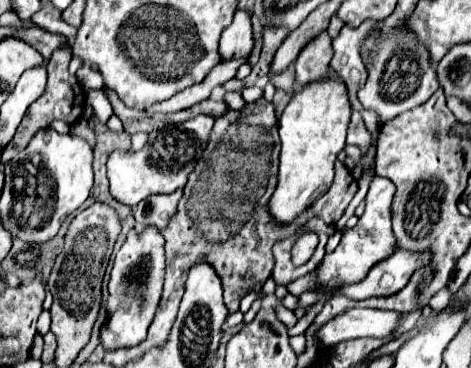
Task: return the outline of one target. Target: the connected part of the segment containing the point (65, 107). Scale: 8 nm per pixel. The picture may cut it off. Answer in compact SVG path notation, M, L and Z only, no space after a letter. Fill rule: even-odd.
M61 47L61 49L55 49L55 51L53 51L51 59L47 61L47 89L45 89L45 93L43 93L37 101L33 101L33 103L29 105L27 115L23 117L23 121L21 121L17 133L15 133L15 139L11 139L11 143L7 145L7 149L3 149L3 155L1 155L1 157L3 157L3 163L11 161L19 151L23 151L23 149L29 145L31 137L33 137L39 129L49 127L51 121L61 119L61 121L65 121L67 125L73 125L73 123L81 117L81 113L83 113L83 101L85 101L85 99L83 99L83 93L81 93L81 89L79 89L77 79L71 77L71 73L67 71L69 61L71 61L71 55L73 55L73 53L71 53L69 47Z

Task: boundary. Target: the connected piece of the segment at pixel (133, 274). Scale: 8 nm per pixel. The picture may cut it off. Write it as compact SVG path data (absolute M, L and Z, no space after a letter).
M145 227L141 233L129 231L123 247L115 255L115 263L109 279L109 319L101 329L101 343L105 349L115 347L133 347L141 343L147 335L147 327L157 311L163 275L165 275L165 251L163 251L163 235L155 227Z

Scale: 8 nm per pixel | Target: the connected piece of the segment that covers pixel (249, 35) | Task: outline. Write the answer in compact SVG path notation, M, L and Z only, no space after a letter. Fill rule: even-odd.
M237 9L233 23L223 31L221 35L221 57L223 61L235 59L235 57L247 57L253 49L253 25L251 25L251 13Z

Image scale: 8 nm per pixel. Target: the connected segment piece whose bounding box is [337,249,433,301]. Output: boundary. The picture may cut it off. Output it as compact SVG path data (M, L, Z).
M397 249L389 259L377 263L361 283L355 283L355 287L347 287L347 291L337 293L347 295L353 301L395 295L411 281L415 271L431 263L431 257L433 257L431 251Z

